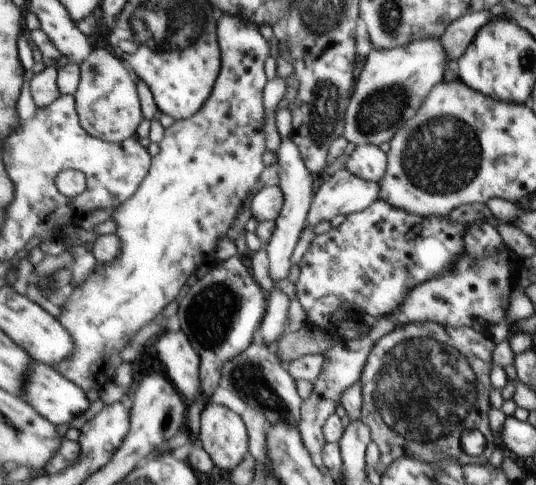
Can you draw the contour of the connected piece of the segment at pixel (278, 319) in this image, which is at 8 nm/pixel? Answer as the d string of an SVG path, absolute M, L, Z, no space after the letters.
M273 290L269 293L269 306L257 330L257 338L266 345L273 340L277 341L286 329L287 307L290 298L285 294Z

